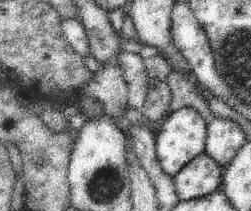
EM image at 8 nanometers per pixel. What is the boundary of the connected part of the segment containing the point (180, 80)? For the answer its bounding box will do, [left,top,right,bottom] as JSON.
[165,71,213,124]

